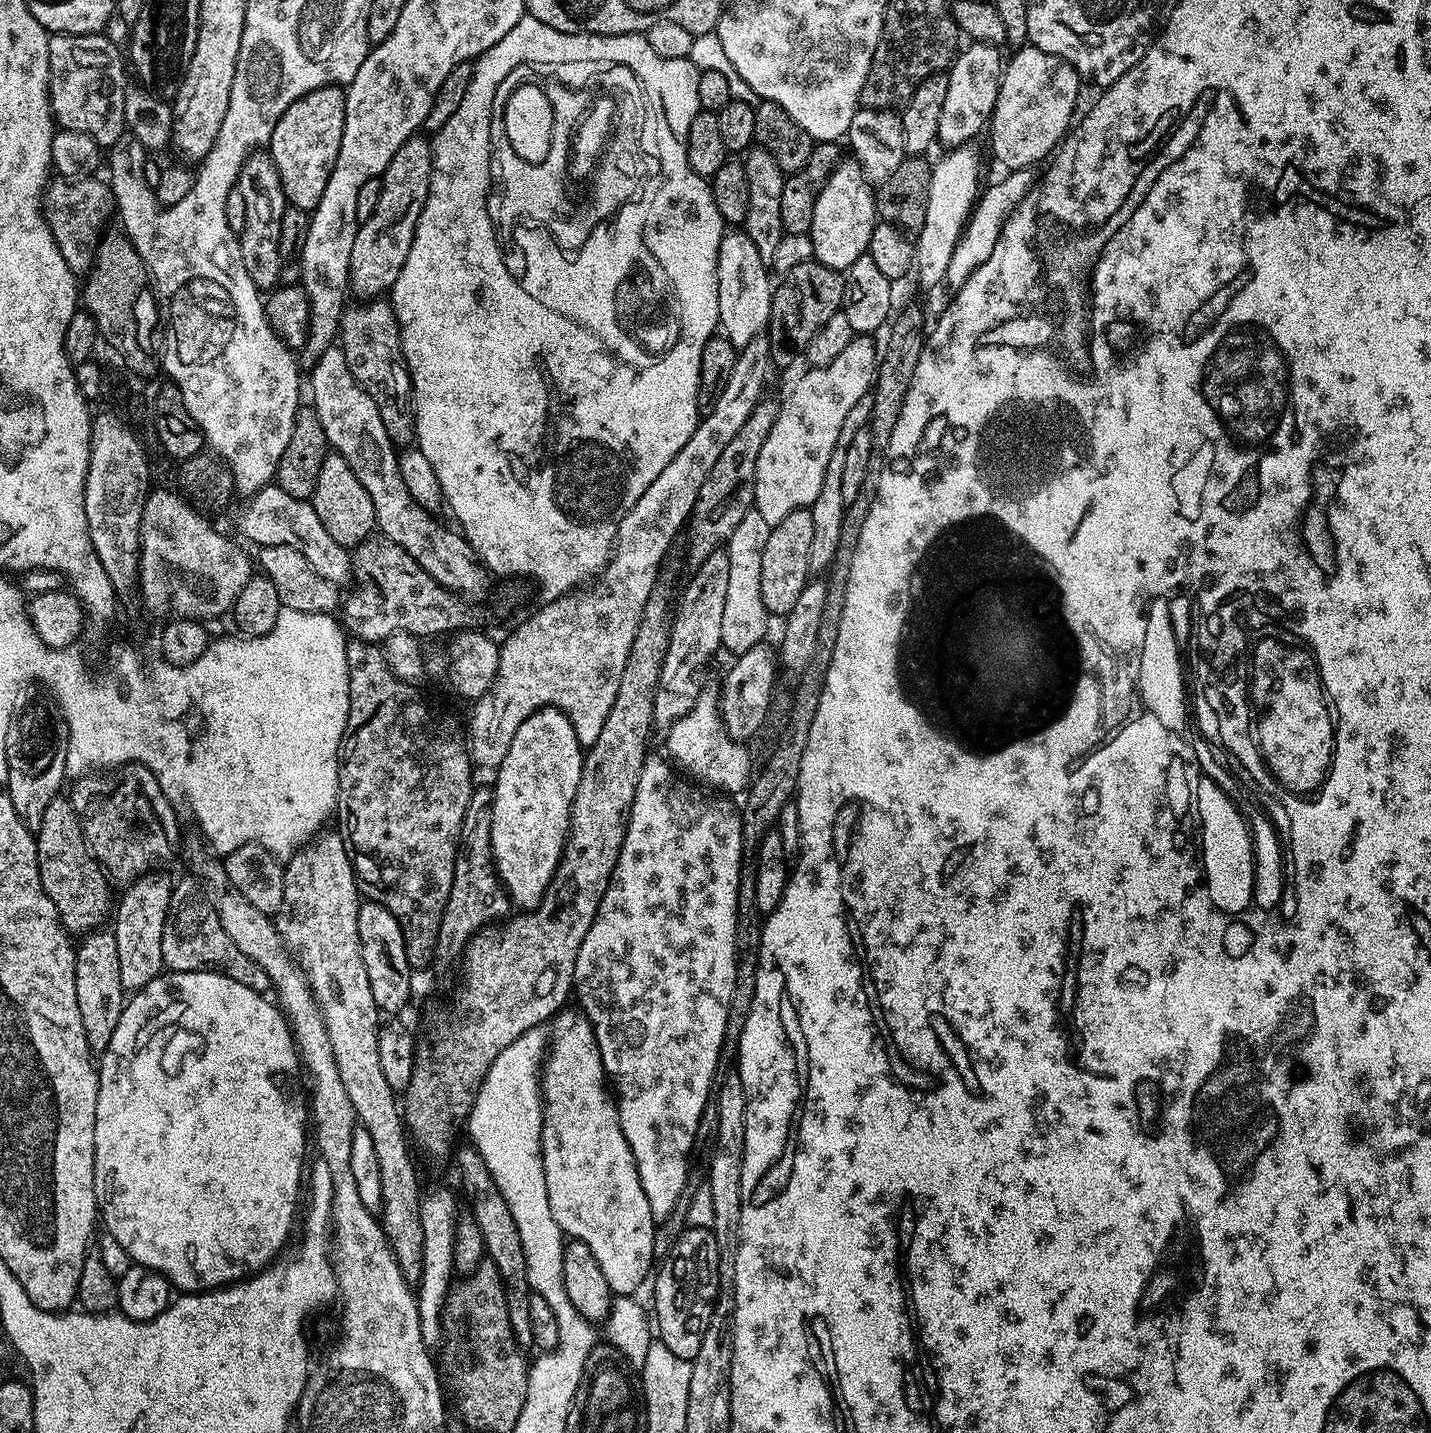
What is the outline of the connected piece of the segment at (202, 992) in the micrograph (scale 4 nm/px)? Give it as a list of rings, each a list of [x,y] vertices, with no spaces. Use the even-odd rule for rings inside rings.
[[[165,971],[125,1003],[118,1026],[114,1026],[110,1046],[98,1060],[100,1085],[94,1122],[94,1194],[103,1231],[114,1237],[122,1250],[126,1250],[133,1265],[159,1272],[168,1279],[173,1289],[180,1288],[176,1290],[184,1294],[235,1286],[249,1276],[263,1272],[279,1257],[276,1255],[283,1250],[292,1232],[292,1223],[296,1220],[300,1175],[306,1172],[304,1132],[306,1136],[310,1124],[310,1104],[302,1083],[302,1065],[296,1042],[292,1039],[292,1029],[283,1012],[268,998],[220,972]]]

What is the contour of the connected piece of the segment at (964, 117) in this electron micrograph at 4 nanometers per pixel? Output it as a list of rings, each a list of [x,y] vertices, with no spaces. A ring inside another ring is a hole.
[[[975,42],[967,46],[969,48],[966,50],[964,48],[956,56],[946,72],[948,78],[946,102],[942,102],[942,118],[938,118],[936,138],[941,145],[944,143],[945,149],[948,150],[967,145],[983,128],[985,131],[986,125],[992,119],[992,112],[996,108],[996,99],[1000,89],[1001,49],[990,44]]]

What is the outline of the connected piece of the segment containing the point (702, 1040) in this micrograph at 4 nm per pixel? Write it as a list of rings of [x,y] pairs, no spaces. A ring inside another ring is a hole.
[[[649,754],[644,757],[642,774],[638,778],[638,790],[634,794],[634,806],[628,819],[626,838],[622,842],[622,850],[618,854],[618,862],[614,866],[612,881],[609,882],[606,894],[598,906],[598,914],[594,918],[590,930],[586,930],[586,938],[578,950],[578,958],[574,966],[574,978],[576,979],[574,996],[575,999],[580,999],[579,1007],[588,1017],[588,1021],[592,1023],[598,1050],[602,1054],[604,1071],[618,1097],[622,1134],[634,1154],[638,1178],[642,1182],[646,1202],[650,1202],[650,1214],[657,1222],[671,1214],[674,1210],[674,1202],[678,1202],[678,1194],[682,1194],[682,1186],[686,1186],[688,1181],[690,1167],[688,1155],[694,1152],[698,1122],[702,1118],[704,1107],[708,1101],[710,1082],[714,1078],[714,1070],[718,1066],[720,1057],[722,1038],[726,1034],[730,994],[734,994],[734,982],[736,981],[736,911],[738,910],[740,859],[743,850],[743,822],[737,805],[732,805],[728,801],[731,799],[728,798],[715,800],[714,797],[704,793],[707,791],[703,787],[689,782],[683,775],[675,776],[672,773],[673,765],[663,755],[661,756]]]

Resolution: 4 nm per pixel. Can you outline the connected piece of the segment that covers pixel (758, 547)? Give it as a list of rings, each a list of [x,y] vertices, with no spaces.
[[[750,508],[732,528],[724,546],[729,559],[729,585],[726,586],[725,609],[722,610],[721,645],[735,657],[767,639],[770,613],[766,594],[762,590],[762,557],[771,533],[772,527],[766,522],[766,518],[755,508]]]

